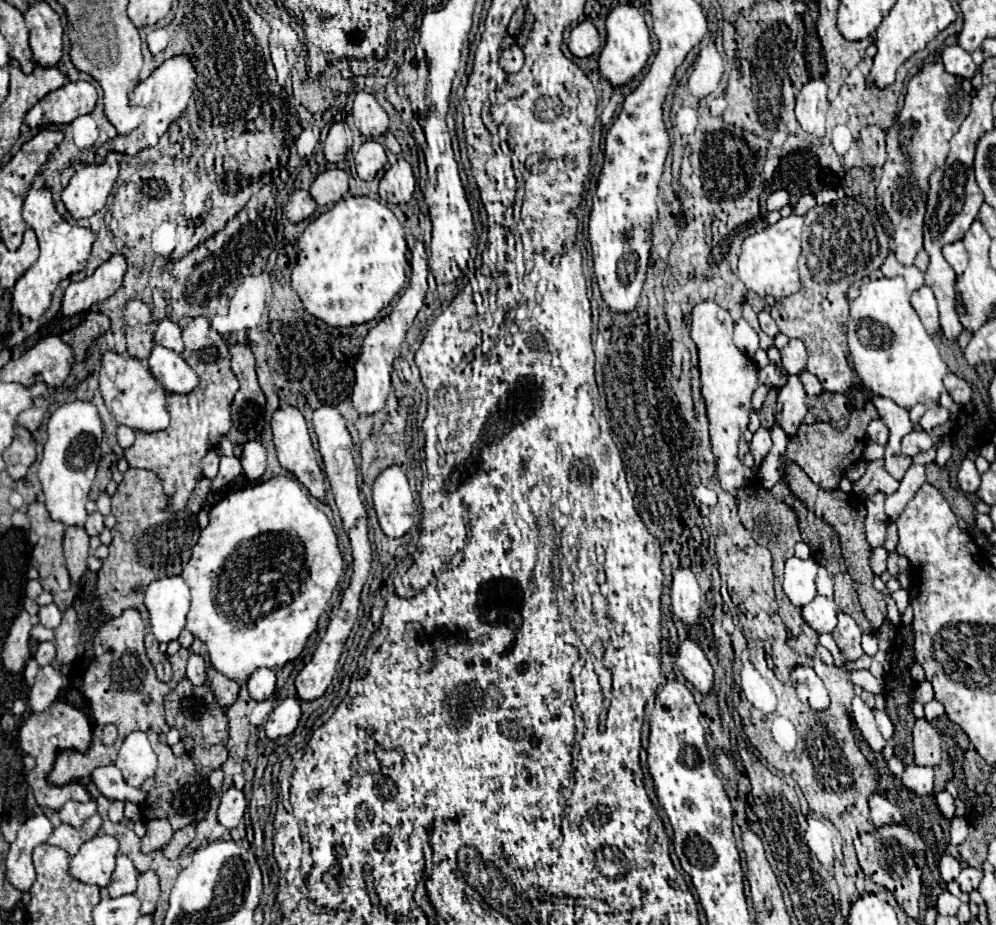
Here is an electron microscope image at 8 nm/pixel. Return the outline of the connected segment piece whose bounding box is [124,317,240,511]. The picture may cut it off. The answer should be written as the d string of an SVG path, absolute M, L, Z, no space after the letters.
M206 317L192 319L182 329L184 339L184 361L196 369L200 377L200 385L186 395L168 395L166 409L170 413L168 429L160 433L140 433L136 431L136 441L132 447L124 449L124 457L130 467L142 467L154 471L164 487L168 497L168 509L180 511L184 509L188 497L196 489L198 481L204 477L200 469L200 461L208 451L212 451L220 437L226 435L232 427L230 421L230 405L240 389L238 379L230 369L230 353L226 341L214 331Z

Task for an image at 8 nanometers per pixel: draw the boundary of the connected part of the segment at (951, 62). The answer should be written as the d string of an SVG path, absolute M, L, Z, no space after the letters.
M950 45L942 51L942 63L946 67L946 71L950 75L956 77L964 77L964 79L972 79L972 75L976 73L976 65L972 61L972 57L960 47L960 45Z

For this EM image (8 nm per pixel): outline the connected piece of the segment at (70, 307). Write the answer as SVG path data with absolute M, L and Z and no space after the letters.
M112 255L106 263L102 263L94 271L94 275L68 285L62 299L62 313L70 317L80 311L88 311L98 301L112 297L120 289L124 273L126 273L124 255Z

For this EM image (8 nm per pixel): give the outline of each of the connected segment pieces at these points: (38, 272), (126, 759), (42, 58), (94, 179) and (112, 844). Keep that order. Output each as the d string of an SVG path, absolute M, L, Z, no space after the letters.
M44 187L30 189L30 193L24 201L24 221L30 229L34 229L34 233L38 237L40 257L16 281L16 285L12 289L12 311L18 315L26 315L30 319L38 319L48 309L56 285L62 279L66 279L72 273L78 273L86 267L86 259L88 259L88 255L92 251L92 243L94 243L94 233L86 227L70 225L68 221L64 221L54 209L50 191Z
M136 731L124 739L116 765L122 771L124 781L128 785L142 785L148 777L154 775L156 755L150 747L146 733Z
M40 1L34 3L24 19L30 29L30 47L34 53L34 61L42 67L54 67L62 57L62 25L58 13Z
M108 163L88 165L88 167L76 171L70 177L70 183L62 191L62 203L66 205L68 213L78 221L78 219L92 217L96 211L100 211L106 205L106 199L116 183L116 177L118 177L118 165L108 165Z
M96 835L86 841L80 851L70 859L68 873L82 883L98 885L104 889L114 871L118 841L110 835Z

